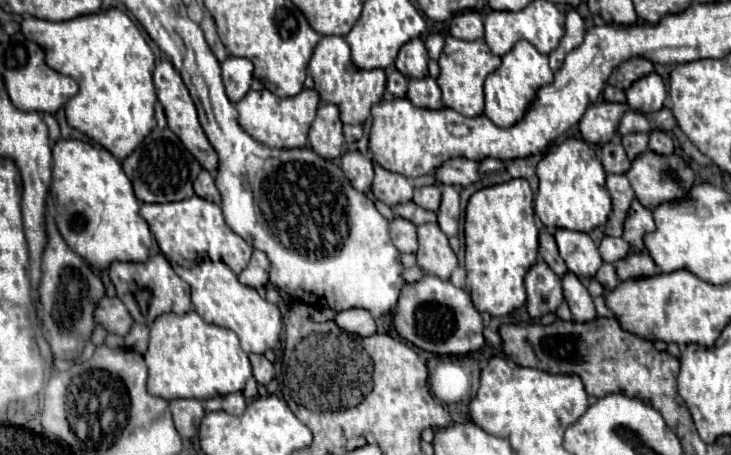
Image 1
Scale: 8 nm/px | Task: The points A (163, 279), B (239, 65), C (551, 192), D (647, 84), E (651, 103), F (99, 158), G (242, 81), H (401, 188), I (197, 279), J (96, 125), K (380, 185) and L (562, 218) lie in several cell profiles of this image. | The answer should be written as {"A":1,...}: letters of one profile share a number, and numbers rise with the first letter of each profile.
{"A":1,"B":2,"C":3,"D":4,"E":4,"F":5,"G":2,"H":6,"I":7,"J":8,"K":6,"L":3}

